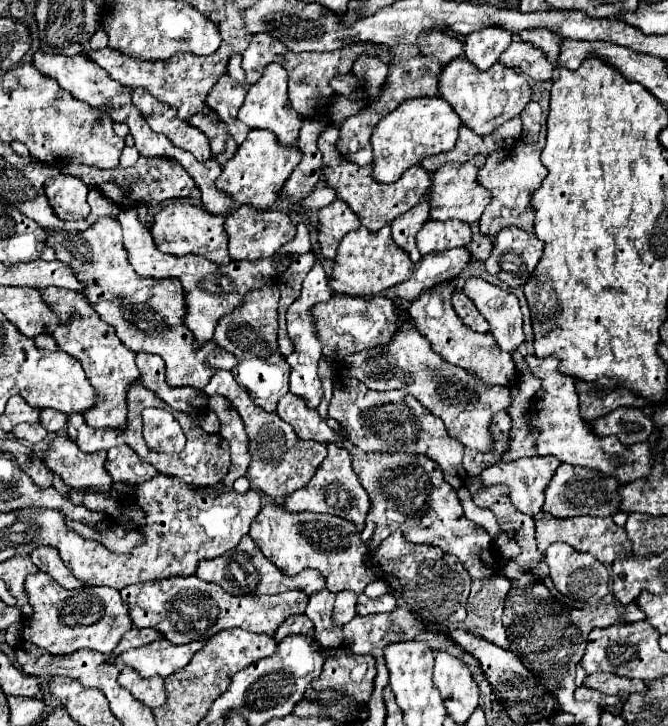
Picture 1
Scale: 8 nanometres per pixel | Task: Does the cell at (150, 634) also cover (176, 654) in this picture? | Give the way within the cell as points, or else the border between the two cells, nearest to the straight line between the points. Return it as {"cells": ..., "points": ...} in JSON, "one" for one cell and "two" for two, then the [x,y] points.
{"cells":"two","points":[[110,656],[118,657],[131,649],[143,648],[143,645],[151,644],[161,637]]}

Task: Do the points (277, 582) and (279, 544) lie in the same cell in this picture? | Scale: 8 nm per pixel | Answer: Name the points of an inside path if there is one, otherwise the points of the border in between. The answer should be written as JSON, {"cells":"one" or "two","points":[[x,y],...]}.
{"cells":"two","points":[[249,534],[255,540],[263,555],[281,573],[295,576],[304,572],[305,569],[315,569],[316,572],[319,572],[324,577],[326,588]]}

